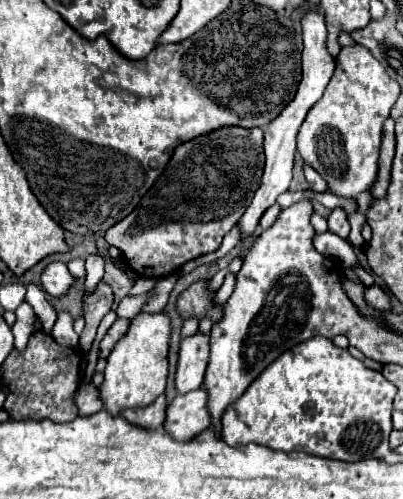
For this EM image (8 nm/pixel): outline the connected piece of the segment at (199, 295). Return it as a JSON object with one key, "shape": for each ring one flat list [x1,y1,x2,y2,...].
{"shape":[[196,281,192,283,180,297,178,297,178,311,180,317,186,321,188,317,196,315,196,317,212,317,212,321,218,321,222,315,222,307,212,307,212,295,210,291,206,291,206,283,208,281]]}

